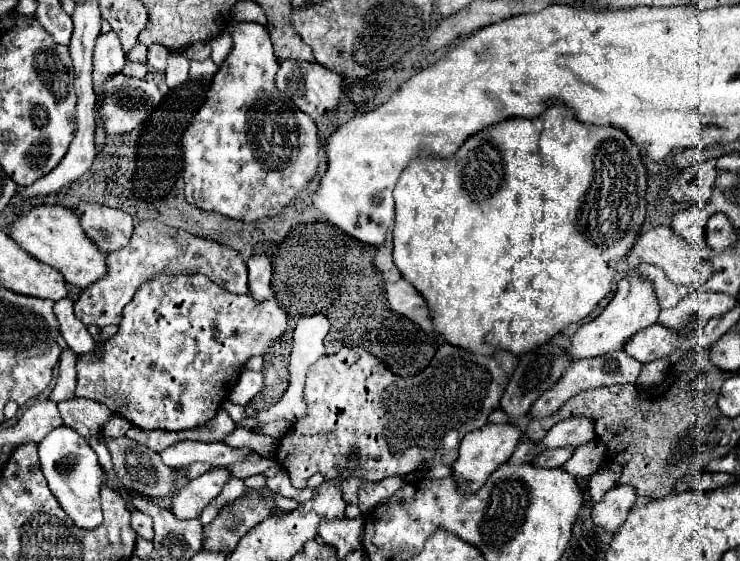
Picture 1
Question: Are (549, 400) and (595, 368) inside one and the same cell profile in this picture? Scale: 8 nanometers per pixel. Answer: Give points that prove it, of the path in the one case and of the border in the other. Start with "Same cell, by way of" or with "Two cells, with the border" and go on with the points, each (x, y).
Same cell, by way of (569, 377)

